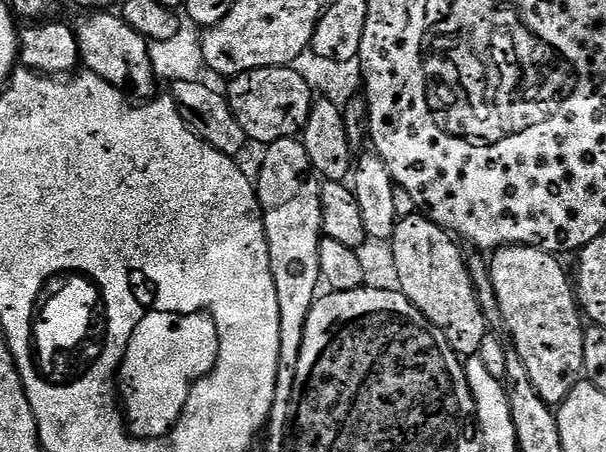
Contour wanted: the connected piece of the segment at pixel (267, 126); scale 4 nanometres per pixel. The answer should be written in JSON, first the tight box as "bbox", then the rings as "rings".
{"bbox":[227,66,315,145],"rings":[[[292,66],[251,69],[242,75],[232,76],[228,83],[227,98],[246,140],[253,142],[254,139],[261,145],[268,145],[304,132],[315,95]]]}

